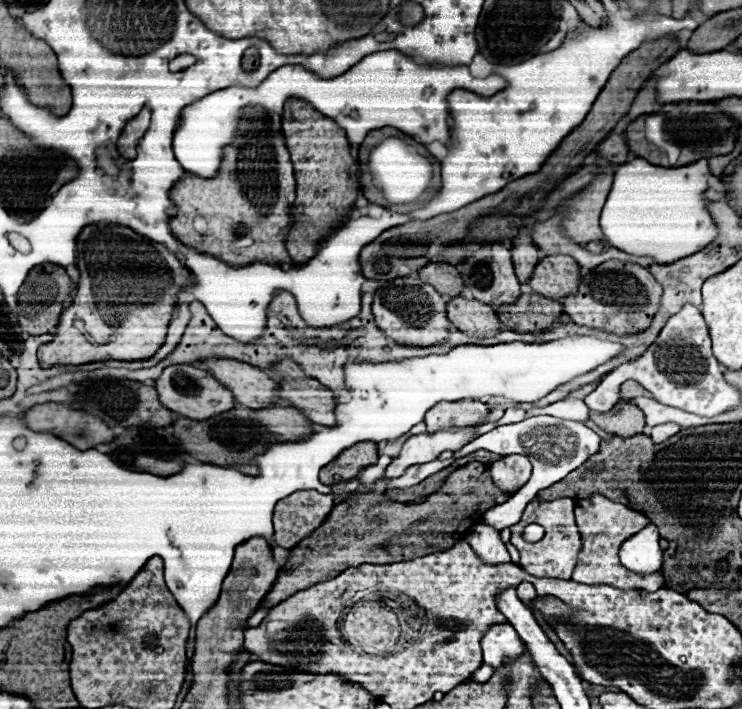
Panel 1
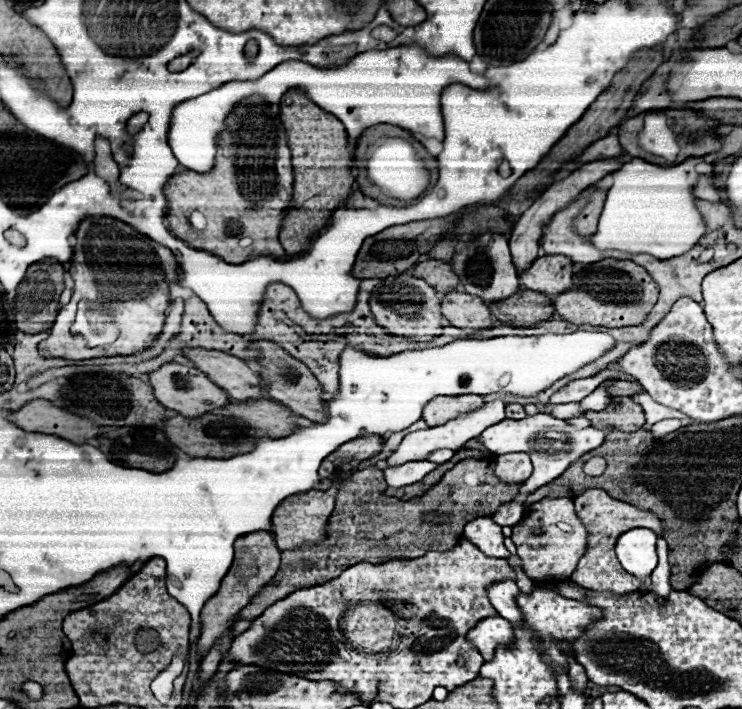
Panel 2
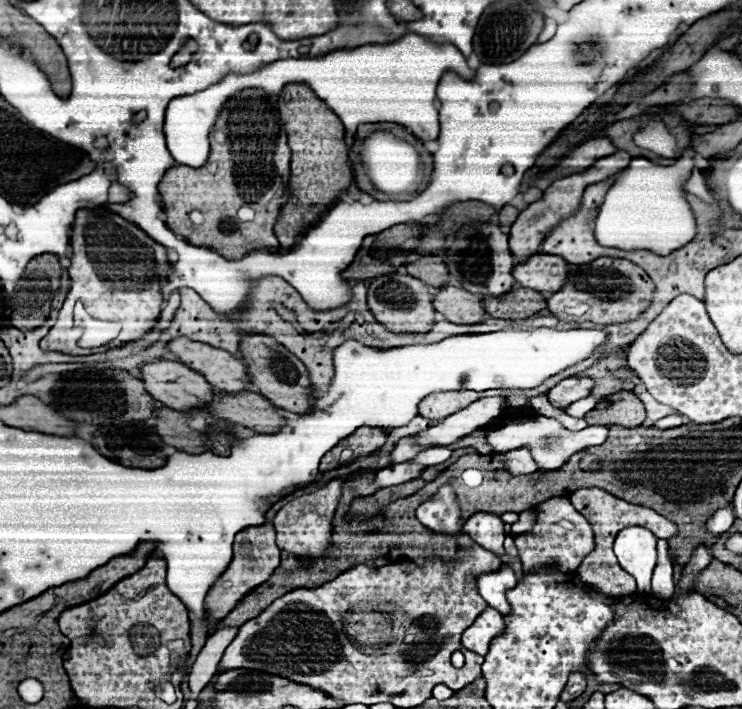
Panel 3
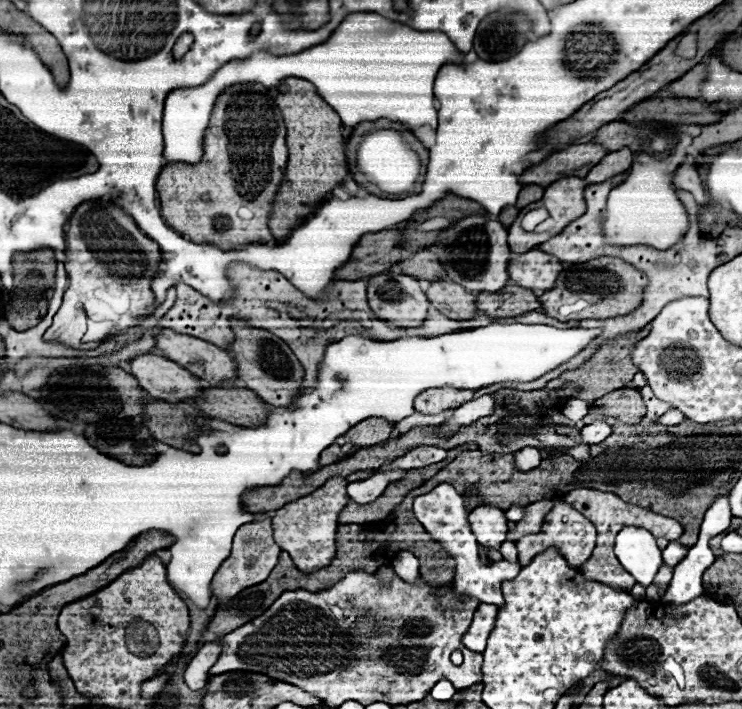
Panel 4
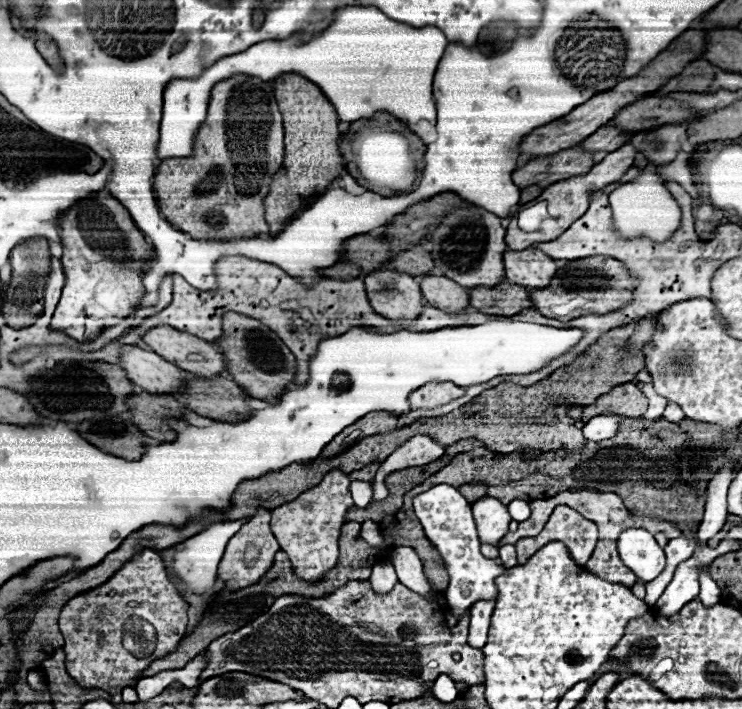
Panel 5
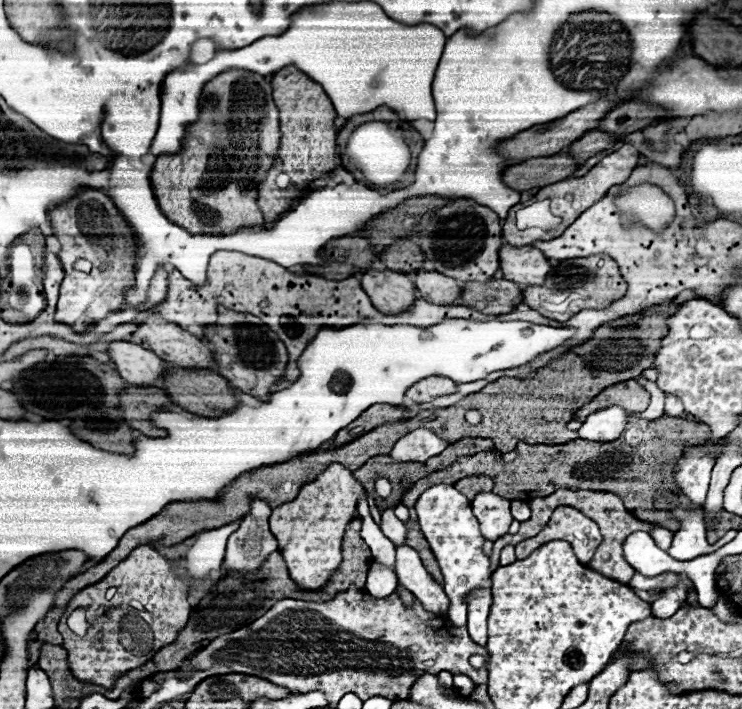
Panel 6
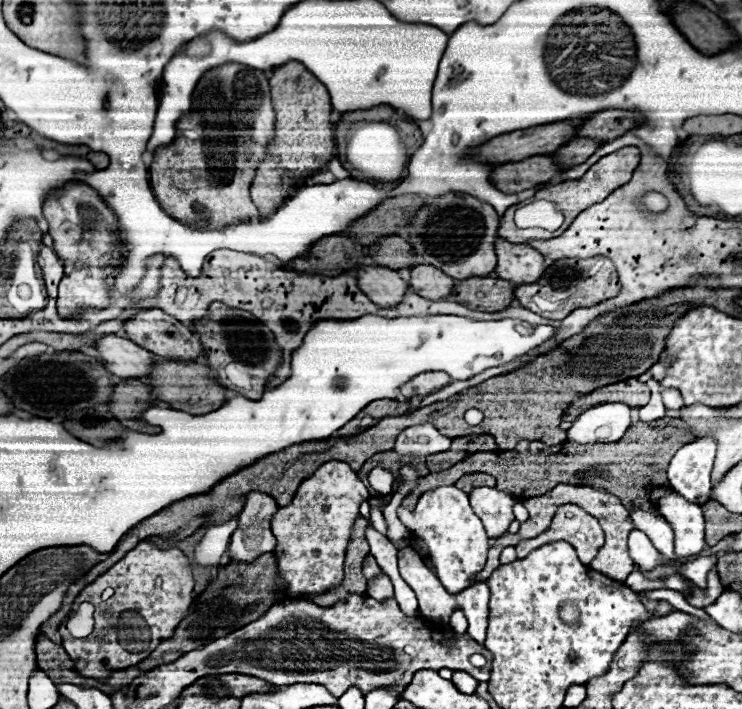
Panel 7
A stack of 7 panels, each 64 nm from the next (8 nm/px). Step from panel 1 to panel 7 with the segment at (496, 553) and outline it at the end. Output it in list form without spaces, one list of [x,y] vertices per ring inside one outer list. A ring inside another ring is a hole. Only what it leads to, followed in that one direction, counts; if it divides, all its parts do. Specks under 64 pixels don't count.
[[[478,486],[470,492],[470,506],[474,514],[482,520],[490,538],[502,536],[508,530],[510,522],[514,520],[514,504],[518,504],[518,498],[498,488]]]

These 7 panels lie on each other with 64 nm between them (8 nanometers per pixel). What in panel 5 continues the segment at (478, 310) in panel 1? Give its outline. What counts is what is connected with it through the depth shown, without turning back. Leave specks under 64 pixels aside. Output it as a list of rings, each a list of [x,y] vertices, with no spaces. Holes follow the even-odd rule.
[[[434,274],[422,276],[420,280],[422,296],[430,306],[438,306],[446,312],[460,312],[468,306],[468,290],[454,280]]]

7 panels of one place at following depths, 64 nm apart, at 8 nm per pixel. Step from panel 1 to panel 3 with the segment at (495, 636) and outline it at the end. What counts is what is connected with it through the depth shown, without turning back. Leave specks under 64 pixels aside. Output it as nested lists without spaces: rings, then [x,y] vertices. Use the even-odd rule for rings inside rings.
[[[486,608],[470,626],[470,630],[466,630],[462,634],[462,646],[466,646],[468,650],[474,650],[476,654],[486,654],[490,640],[500,634],[504,630],[504,620],[502,614],[498,614],[498,610],[494,608]]]

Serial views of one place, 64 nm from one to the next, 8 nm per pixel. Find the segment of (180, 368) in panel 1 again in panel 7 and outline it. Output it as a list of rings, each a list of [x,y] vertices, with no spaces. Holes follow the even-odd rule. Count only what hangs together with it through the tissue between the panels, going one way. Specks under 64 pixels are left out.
[[[114,334],[96,340],[94,350],[98,352],[102,364],[106,364],[106,368],[120,378],[142,378],[150,374],[150,366],[156,358],[132,340]]]

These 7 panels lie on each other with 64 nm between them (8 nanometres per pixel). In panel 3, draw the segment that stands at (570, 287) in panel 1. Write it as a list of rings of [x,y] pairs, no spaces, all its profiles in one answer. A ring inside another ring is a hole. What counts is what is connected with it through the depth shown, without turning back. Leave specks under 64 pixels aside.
[[[532,254],[524,262],[518,262],[512,270],[514,280],[538,292],[558,292],[566,282],[566,262],[552,254]]]

